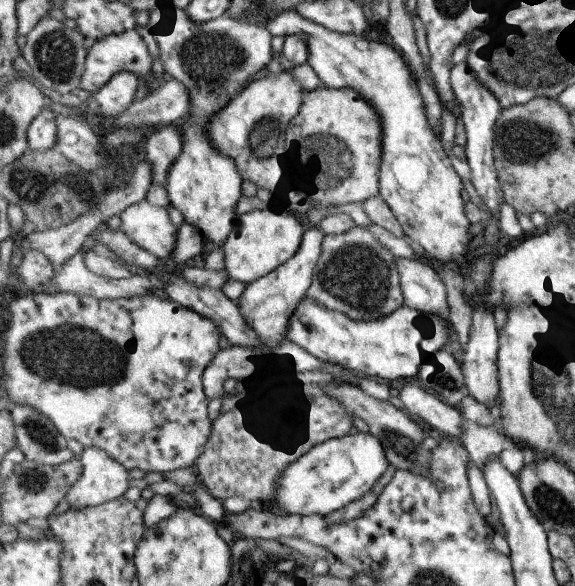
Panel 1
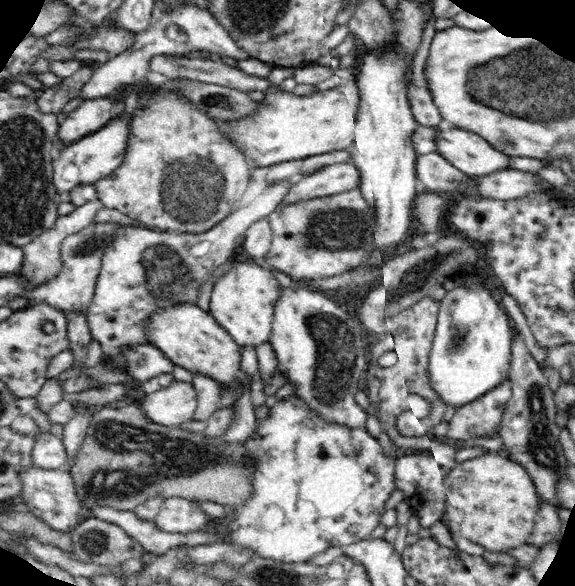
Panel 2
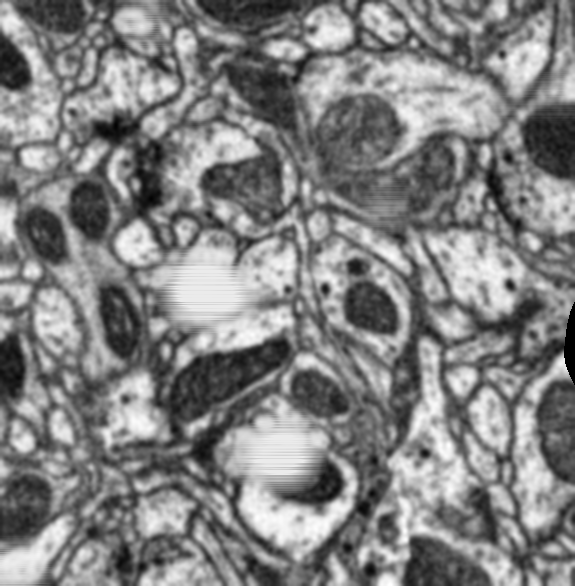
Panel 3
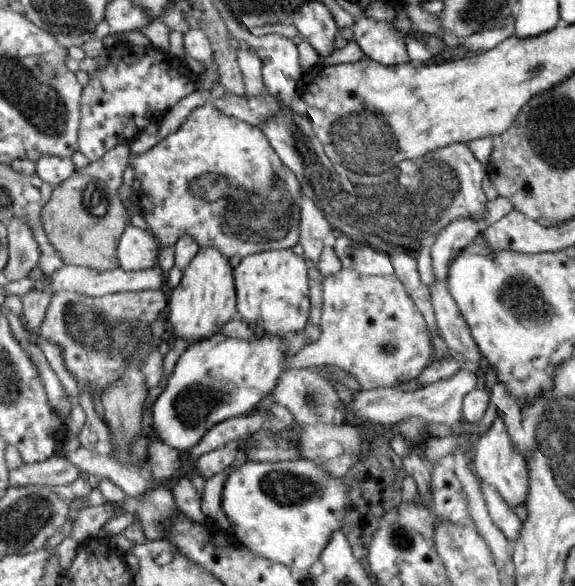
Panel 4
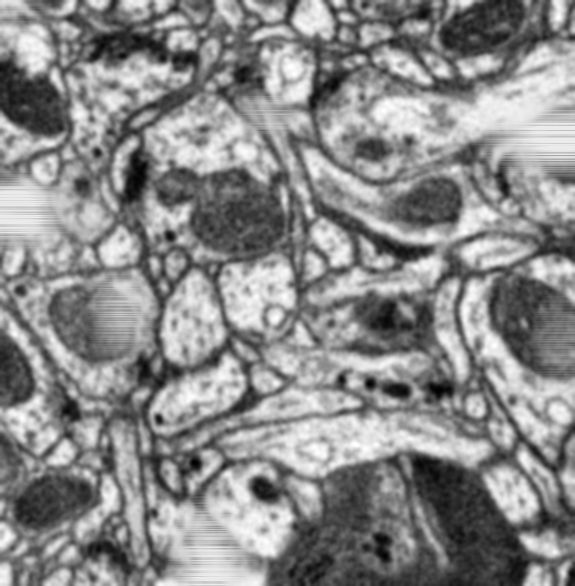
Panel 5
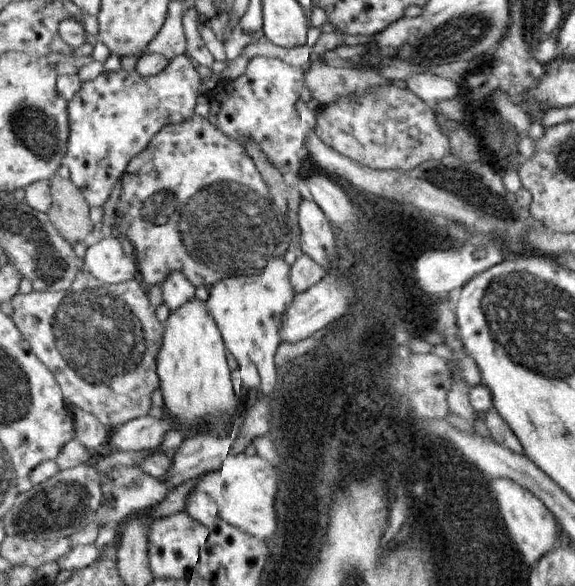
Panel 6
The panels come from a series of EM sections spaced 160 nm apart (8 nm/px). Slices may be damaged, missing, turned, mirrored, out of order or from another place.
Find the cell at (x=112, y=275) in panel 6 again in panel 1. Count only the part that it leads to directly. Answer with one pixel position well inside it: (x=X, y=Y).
(x=148, y=224)

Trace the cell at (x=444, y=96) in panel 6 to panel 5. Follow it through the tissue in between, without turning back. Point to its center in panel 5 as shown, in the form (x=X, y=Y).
(x=400, y=63)

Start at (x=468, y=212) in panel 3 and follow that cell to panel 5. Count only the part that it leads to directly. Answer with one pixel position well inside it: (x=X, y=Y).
(x=445, y=331)

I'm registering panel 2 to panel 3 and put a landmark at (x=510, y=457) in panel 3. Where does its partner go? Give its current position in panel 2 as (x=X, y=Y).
(x=541, y=162)

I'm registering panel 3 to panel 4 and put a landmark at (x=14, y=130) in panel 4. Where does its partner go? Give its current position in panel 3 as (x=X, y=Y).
(x=2, y=126)

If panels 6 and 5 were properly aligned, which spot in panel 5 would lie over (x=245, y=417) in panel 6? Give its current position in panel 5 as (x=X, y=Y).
(x=239, y=426)

